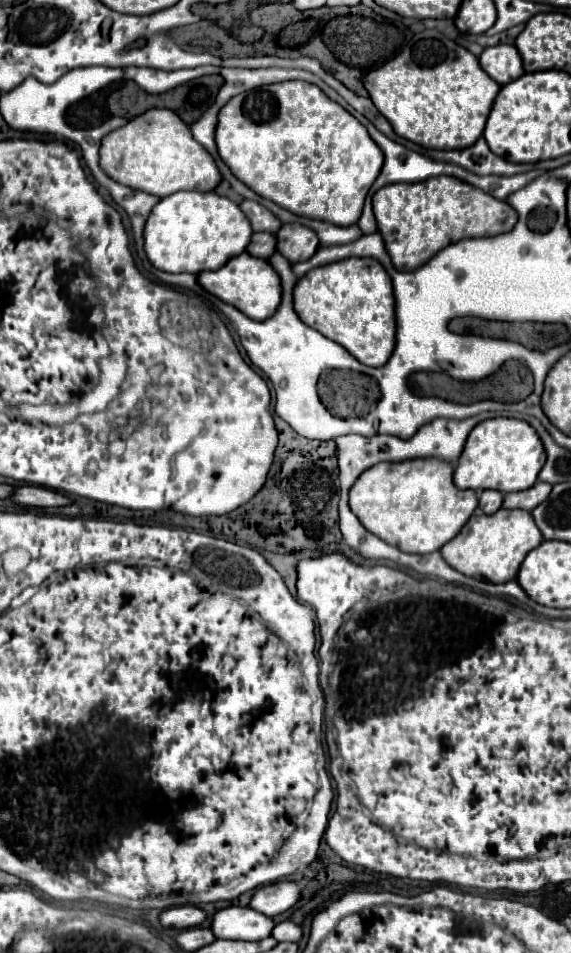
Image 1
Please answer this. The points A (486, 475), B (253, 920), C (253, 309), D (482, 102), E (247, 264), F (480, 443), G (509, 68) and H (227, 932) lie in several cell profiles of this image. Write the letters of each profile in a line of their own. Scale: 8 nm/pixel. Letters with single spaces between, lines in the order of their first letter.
A F
B H
C E
D
G

